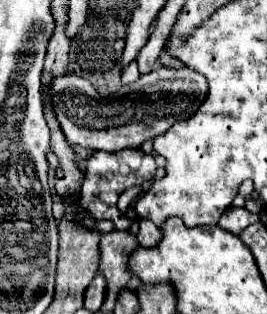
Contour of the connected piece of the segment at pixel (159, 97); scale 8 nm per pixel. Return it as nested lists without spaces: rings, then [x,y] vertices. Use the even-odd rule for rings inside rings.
[[[160,68],[140,76],[136,84],[124,88],[124,110],[110,98],[102,100],[100,92],[86,78],[70,70],[52,78],[52,94],[48,94],[48,102],[52,102],[52,110],[56,110],[56,120],[60,122],[64,138],[72,146],[104,152],[138,148],[144,140],[154,140],[174,122],[188,118],[188,112],[194,112],[202,100],[204,76],[188,68]]]

